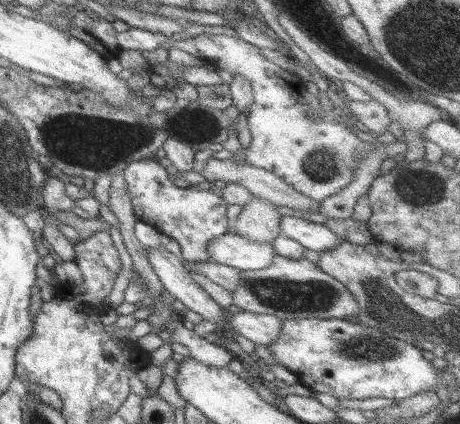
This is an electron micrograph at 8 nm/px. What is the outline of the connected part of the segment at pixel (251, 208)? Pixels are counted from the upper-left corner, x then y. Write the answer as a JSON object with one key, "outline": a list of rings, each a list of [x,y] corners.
{"outline":[[[252,196],[244,205],[231,230],[257,244],[272,244],[280,234],[277,206]]]}

